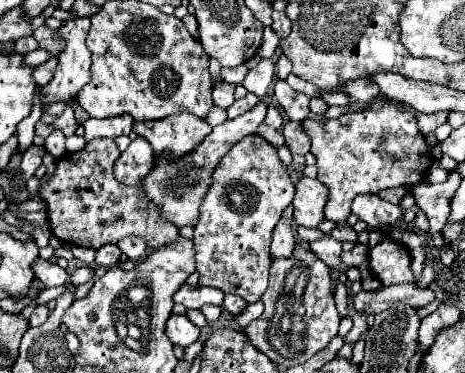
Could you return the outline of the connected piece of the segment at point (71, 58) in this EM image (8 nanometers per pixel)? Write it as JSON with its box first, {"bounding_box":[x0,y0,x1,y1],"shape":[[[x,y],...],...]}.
{"bounding_box":[42,17,90,106],"shape":[[[78,17],[78,20],[68,20],[57,31],[57,40],[66,44],[66,48],[58,54],[60,64],[52,82],[42,88],[42,106],[68,102],[88,84],[90,52],[85,40],[90,26],[90,18]]]}

